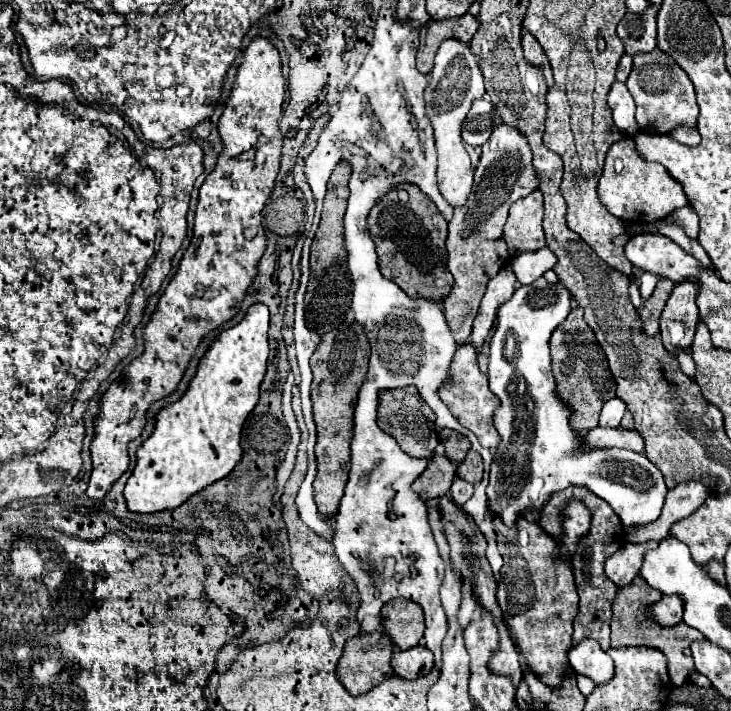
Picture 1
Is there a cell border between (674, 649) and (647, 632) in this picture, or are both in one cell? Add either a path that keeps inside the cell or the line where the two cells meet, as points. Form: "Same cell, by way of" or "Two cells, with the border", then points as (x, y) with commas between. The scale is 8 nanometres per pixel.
Same cell, by way of (660, 641)

